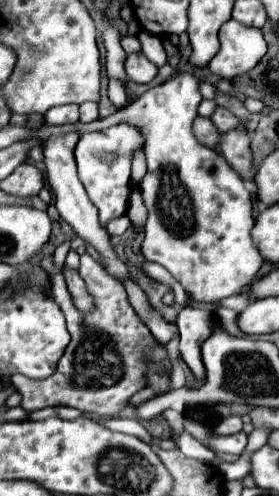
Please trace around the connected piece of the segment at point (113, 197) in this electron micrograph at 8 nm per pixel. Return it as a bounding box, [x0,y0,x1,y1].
[76,123,144,225]

